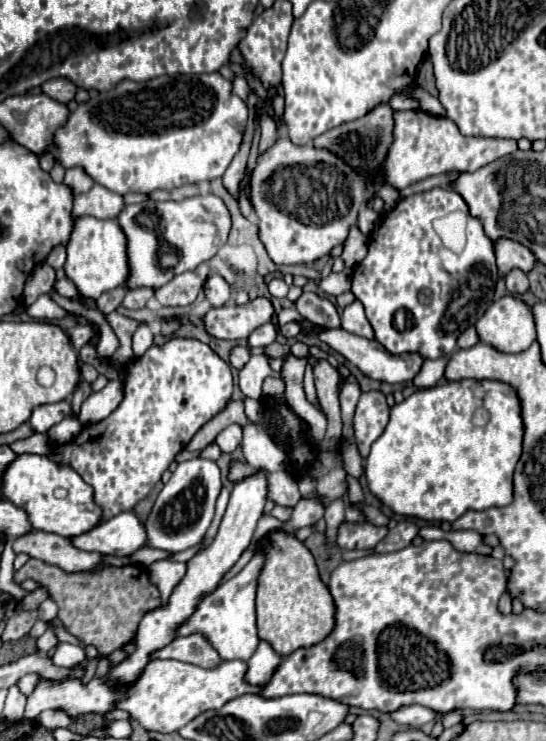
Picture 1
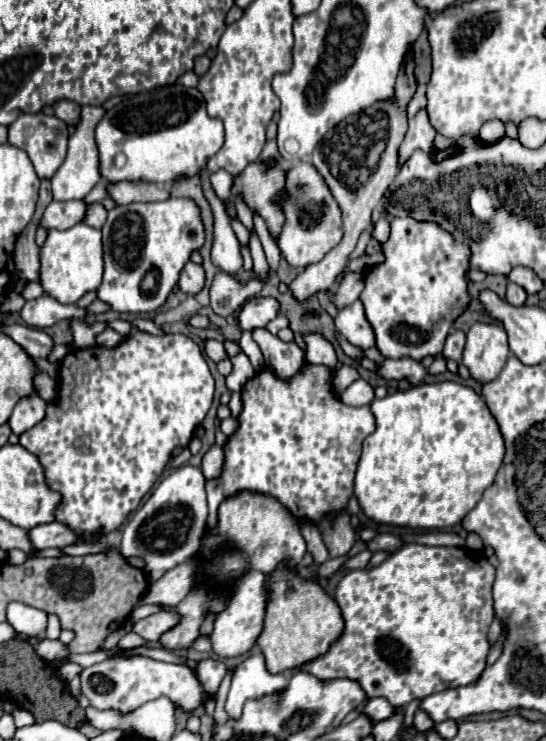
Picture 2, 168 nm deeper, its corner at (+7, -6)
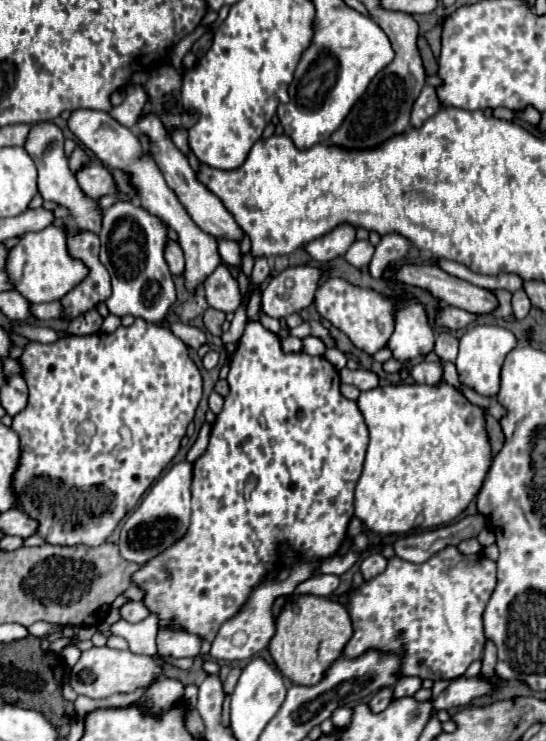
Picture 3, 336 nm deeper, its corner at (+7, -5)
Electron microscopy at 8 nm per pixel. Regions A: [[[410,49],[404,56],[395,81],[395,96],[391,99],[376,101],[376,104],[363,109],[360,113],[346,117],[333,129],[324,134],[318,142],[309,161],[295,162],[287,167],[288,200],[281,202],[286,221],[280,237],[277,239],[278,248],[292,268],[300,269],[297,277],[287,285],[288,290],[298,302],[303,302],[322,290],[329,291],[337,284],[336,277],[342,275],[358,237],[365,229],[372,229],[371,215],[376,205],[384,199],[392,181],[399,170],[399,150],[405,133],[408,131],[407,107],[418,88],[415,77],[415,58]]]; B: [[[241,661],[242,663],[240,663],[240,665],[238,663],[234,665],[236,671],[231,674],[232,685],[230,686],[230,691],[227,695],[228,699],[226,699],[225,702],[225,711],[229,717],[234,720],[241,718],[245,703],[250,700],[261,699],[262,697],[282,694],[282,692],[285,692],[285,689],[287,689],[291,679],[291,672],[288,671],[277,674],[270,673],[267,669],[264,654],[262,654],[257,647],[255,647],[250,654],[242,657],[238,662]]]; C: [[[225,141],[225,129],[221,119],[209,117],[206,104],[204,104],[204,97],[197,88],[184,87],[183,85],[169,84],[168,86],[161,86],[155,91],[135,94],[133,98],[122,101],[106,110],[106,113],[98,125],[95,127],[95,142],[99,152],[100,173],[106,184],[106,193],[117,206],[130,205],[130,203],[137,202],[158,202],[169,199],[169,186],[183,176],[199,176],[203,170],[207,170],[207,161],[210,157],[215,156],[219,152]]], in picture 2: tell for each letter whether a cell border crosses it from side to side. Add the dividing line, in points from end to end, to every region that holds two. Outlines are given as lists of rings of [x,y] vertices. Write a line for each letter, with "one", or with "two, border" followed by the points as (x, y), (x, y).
A: two, border (309, 160), (323, 178), (339, 207), (342, 236), (320, 260), (300, 269)
B: one
C: two, border (105, 182), (117, 183), (126, 179), (137, 182), (144, 179), (168, 186)

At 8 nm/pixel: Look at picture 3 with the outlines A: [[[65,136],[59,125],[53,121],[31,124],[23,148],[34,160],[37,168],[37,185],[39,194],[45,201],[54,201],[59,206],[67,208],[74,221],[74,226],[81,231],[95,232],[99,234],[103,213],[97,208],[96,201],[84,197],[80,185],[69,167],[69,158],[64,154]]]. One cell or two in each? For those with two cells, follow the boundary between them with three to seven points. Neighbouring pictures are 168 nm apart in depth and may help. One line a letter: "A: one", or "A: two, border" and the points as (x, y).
A: one

